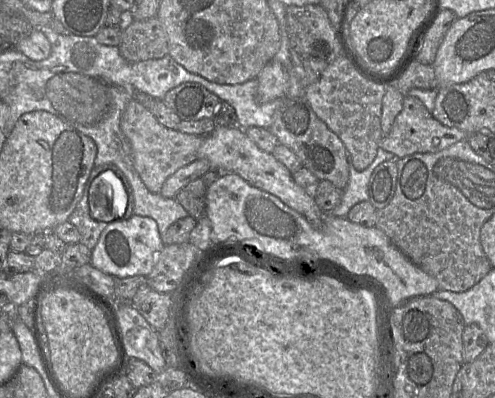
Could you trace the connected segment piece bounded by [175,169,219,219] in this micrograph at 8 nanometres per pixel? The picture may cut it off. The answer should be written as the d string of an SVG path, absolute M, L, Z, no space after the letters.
M211 169L196 180L183 187L175 199L195 219L206 216L206 193L208 187L219 178L219 171Z

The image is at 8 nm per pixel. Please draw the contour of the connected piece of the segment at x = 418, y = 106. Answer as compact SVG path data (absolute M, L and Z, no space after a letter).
M404 96L401 112L395 118L390 132L382 138L379 148L392 153L397 158L403 158L416 153L436 153L451 145L468 139L469 134L448 127L437 121L425 106L416 98Z

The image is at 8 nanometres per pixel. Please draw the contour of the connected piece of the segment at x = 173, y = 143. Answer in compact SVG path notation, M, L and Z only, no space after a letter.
M135 98L129 101L121 116L121 130L132 149L134 166L145 186L160 193L166 179L178 169L198 159L203 136L187 134L160 124L154 115Z

